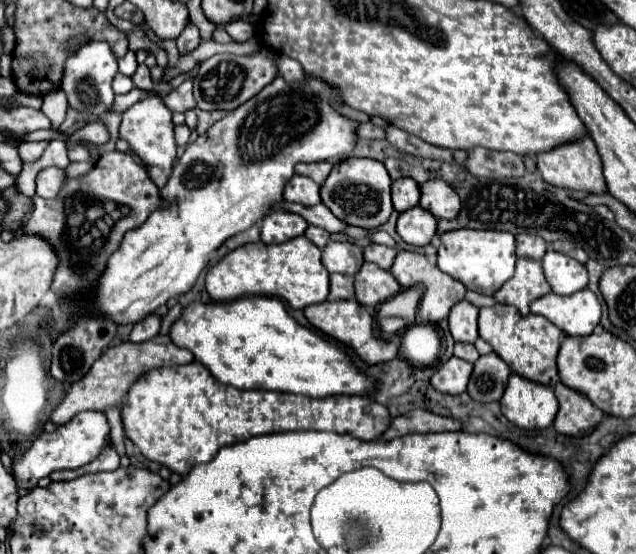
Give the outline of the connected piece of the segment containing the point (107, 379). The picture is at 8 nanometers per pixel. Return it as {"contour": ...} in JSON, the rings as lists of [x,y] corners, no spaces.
{"contour":[[[157,335],[145,343],[131,343],[131,341],[123,341],[115,347],[109,347],[103,351],[103,355],[93,363],[93,367],[87,371],[87,375],[83,379],[79,379],[77,383],[71,385],[71,389],[67,391],[67,395],[63,397],[63,401],[55,407],[55,411],[51,413],[51,421],[55,425],[63,425],[67,423],[73,415],[81,413],[81,411],[105,411],[111,405],[121,405],[123,395],[127,393],[129,385],[143,373],[143,371],[151,371],[157,367],[173,367],[173,365],[185,365],[191,363],[193,355],[187,349],[177,347],[169,335]]]}

